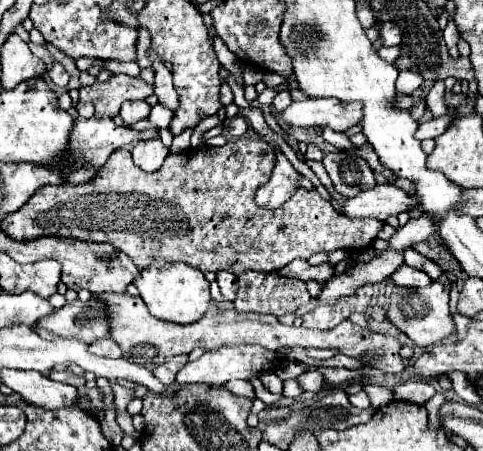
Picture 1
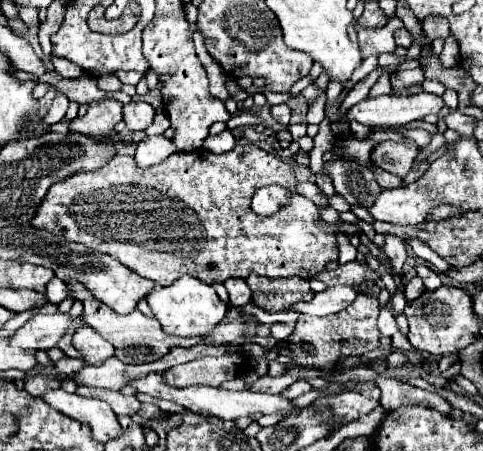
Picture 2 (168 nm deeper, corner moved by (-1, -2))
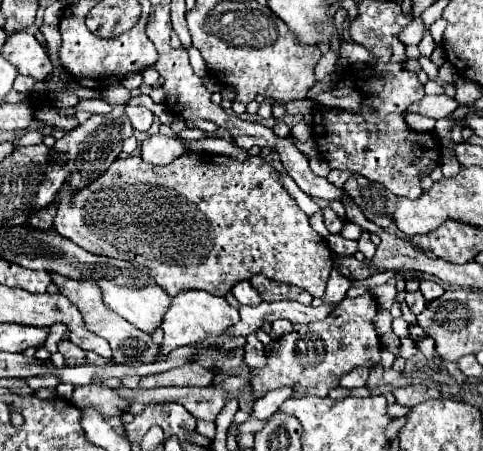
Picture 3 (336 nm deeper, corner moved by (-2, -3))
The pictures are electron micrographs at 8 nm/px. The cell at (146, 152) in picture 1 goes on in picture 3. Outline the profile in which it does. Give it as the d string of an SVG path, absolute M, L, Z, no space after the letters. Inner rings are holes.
M152 135L140 143L140 155L146 163L170 163L186 153L186 147L178 139Z

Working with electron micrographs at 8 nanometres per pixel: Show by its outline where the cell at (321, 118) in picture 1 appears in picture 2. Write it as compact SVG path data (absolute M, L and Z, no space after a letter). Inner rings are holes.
M391 94L367 98L349 110L349 116L365 126L403 126L413 120L421 120L427 114L439 114L445 106L441 96L415 94L407 98L395 98Z

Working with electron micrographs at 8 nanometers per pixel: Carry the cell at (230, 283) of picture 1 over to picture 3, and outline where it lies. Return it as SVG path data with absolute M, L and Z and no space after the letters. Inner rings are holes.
M240 281L240 283L236 283L234 289L232 289L232 293L234 293L234 297L238 299L240 305L258 305L258 303L262 303L262 297L260 297L258 291L250 285L250 281Z

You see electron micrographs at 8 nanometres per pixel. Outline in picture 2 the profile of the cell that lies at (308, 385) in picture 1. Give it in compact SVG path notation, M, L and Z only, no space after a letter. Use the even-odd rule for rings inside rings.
M297 380L297 382L293 382L289 388L285 388L285 390L281 392L281 396L289 398L289 400L295 400L297 396L301 396L301 394L305 394L305 392L309 392L309 390L311 390L311 384L309 384L309 382Z

